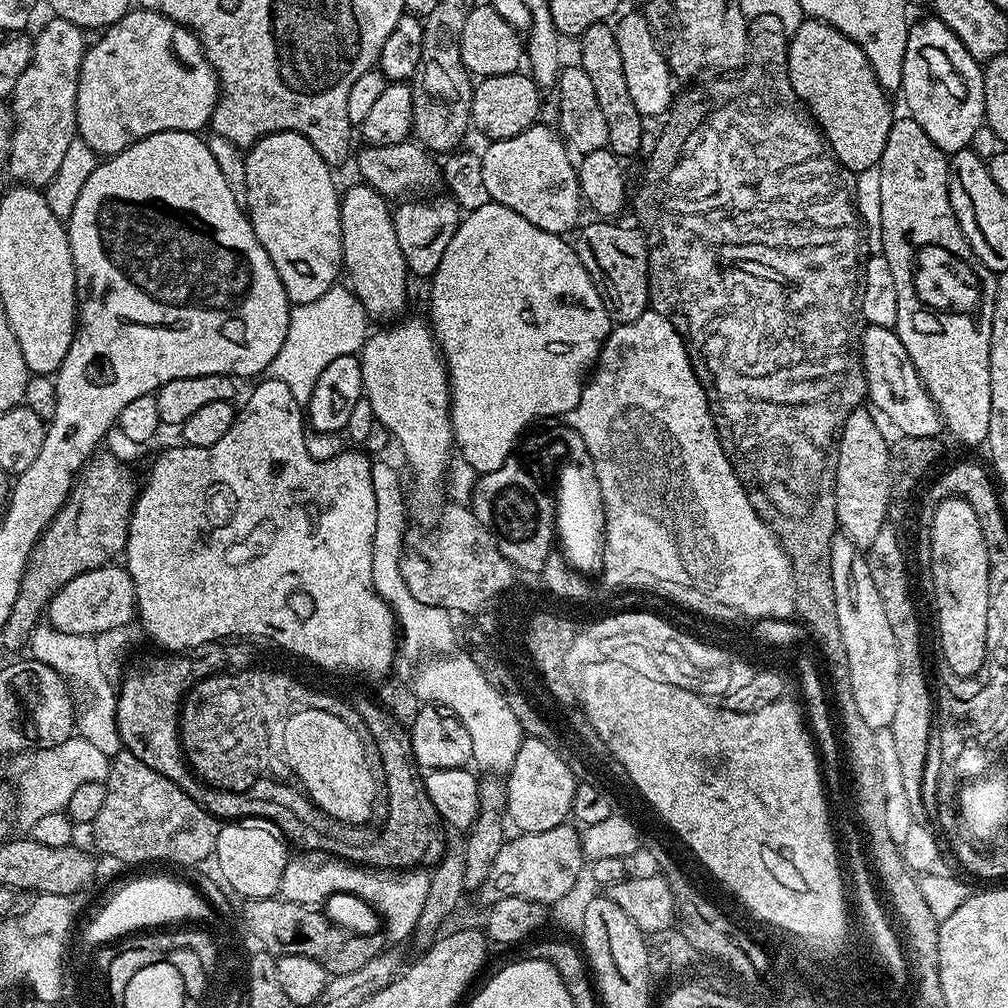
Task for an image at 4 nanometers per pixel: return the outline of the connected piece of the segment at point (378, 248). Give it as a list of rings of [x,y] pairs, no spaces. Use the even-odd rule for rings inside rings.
[[[356,182],[353,188],[343,189],[340,198],[340,225],[342,226],[342,250],[344,251],[343,271],[352,293],[362,302],[369,317],[373,321],[392,322],[401,315],[400,311],[408,304],[408,280],[410,273],[406,266],[406,258],[402,258],[402,249],[398,246],[398,238],[394,235],[393,209],[388,208],[389,201],[380,196],[370,185]]]

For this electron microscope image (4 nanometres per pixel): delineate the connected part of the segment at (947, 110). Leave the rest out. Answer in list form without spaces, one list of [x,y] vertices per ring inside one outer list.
[[[929,18],[911,25],[906,38],[906,58],[902,62],[902,82],[900,83],[904,100],[908,103],[907,115],[930,134],[930,142],[938,146],[945,154],[951,154],[971,145],[974,134],[985,127],[984,122],[984,70],[981,61],[975,60],[966,50],[966,46],[946,26],[946,22]]]

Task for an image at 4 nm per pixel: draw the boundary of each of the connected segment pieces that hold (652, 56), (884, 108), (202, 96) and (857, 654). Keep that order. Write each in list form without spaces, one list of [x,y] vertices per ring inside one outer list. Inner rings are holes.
[[[643,11],[626,12],[614,24],[618,51],[622,53],[622,74],[626,74],[626,90],[630,90],[630,98],[634,106],[638,106],[641,116],[651,118],[651,116],[661,115],[660,117],[663,117],[674,103],[673,74],[668,69],[666,58],[660,53],[660,47],[652,36]]]
[[[806,18],[788,42],[788,73],[794,94],[811,112],[838,163],[853,174],[877,167],[882,150],[886,150],[886,134],[890,134],[894,113],[889,93],[878,82],[860,47],[842,30]]]
[[[142,7],[129,10],[118,22],[114,22],[109,28],[103,29],[96,41],[89,43],[84,50],[82,66],[80,67],[80,77],[78,78],[78,98],[76,99],[76,130],[79,139],[86,142],[101,157],[107,158],[117,156],[122,150],[126,150],[134,142],[146,138],[150,134],[159,132],[194,132],[199,133],[200,128],[207,129],[212,119],[212,111],[216,105],[216,99],[220,96],[220,81],[216,79],[216,71],[206,58],[204,47],[200,45],[200,40],[196,33],[183,28],[178,22],[166,18],[157,12],[151,12]]]
[[[837,534],[832,537],[830,570],[834,578],[834,602],[838,614],[838,626],[842,626],[842,642],[846,646],[846,658],[850,666],[850,686],[854,694],[854,706],[858,706],[858,711],[868,726],[875,730],[891,729],[894,713],[898,707],[900,681],[898,646],[894,642],[894,630],[890,630],[890,622],[886,622],[886,610],[882,606],[882,598],[878,598],[874,578],[870,578],[870,566],[865,553],[857,548],[849,536]]]

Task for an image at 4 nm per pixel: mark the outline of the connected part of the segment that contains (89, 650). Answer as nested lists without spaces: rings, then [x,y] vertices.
[[[47,622],[39,623],[29,636],[28,650],[31,657],[50,666],[60,675],[71,680],[80,690],[85,700],[77,711],[77,733],[84,740],[97,747],[108,757],[116,756],[123,751],[121,734],[117,726],[116,698],[118,695],[115,683],[110,674],[120,670],[118,658],[122,657],[130,640],[127,629],[115,628],[104,632],[102,636],[66,634]]]

